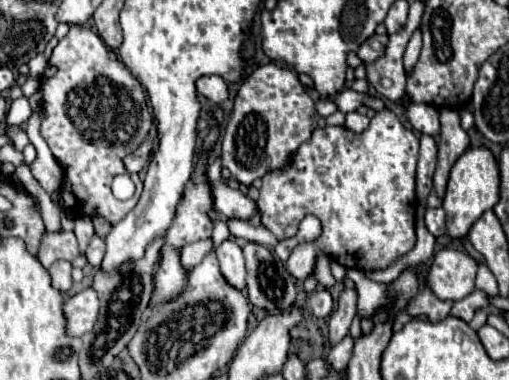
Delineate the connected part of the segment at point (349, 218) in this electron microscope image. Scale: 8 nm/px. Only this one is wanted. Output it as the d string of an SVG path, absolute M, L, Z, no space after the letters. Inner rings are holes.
M377 111L371 125L363 133L353 133L347 127L317 127L305 143L289 157L287 165L281 169L273 169L263 175L263 187L259 189L259 209L263 225L277 235L277 239L295 237L299 231L299 223L307 215L315 215L321 221L323 233L319 239L307 243L299 243L291 257L287 259L287 271L303 281L313 273L315 257L319 251L331 255L343 267L355 269L387 269L399 257L409 253L415 247L415 169L419 157L419 139L401 125L395 113Z

